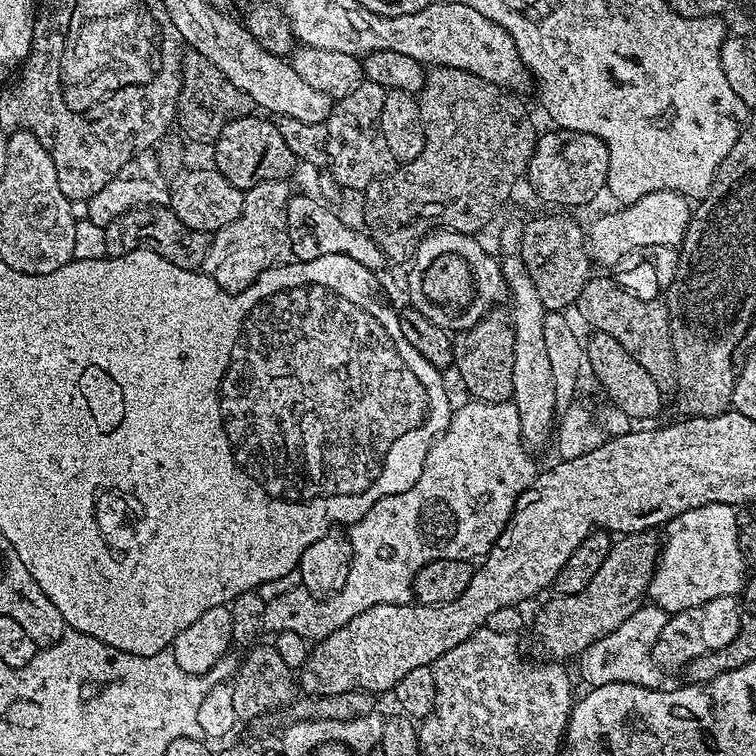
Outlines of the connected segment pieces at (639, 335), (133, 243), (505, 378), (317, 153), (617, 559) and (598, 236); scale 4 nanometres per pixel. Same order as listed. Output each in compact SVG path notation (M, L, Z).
M593 275L582 286L582 294L574 305L575 311L580 312L588 323L589 329L599 330L610 334L610 338L618 338L634 358L651 376L663 377L664 371L669 371L672 360L672 334L668 321L668 309L660 300L643 300L630 294L616 283L611 275Z
M171 207L135 208L122 214L122 218L114 218L114 222L104 227L104 232L108 256L121 256L139 248L145 248L154 254L162 254L166 262L174 262L174 266L182 266L182 270L191 272L203 269L206 254L212 245L212 236L209 233L202 230L190 230L186 222L182 222L172 213Z
M503 307L492 309L468 332L459 333L452 342L454 372L460 375L471 399L482 402L511 401L514 386L514 330L511 315Z
M363 82L345 97L337 99L322 122L308 124L308 130L306 126L300 126L298 118L279 117L282 139L286 146L290 146L290 150L294 150L297 161L304 163L305 160L321 168L325 172L323 175L335 181L341 189L363 190L380 177L388 175L398 164L386 146L386 138L382 138L382 102L386 102L385 88Z
M655 531L630 532L613 543L606 562L598 566L598 574L586 585L586 590L565 596L553 595L536 616L536 636L553 661L562 662L566 656L579 657L591 643L605 638L618 629L645 599L652 570L662 551L661 537Z
M651 192L633 204L625 204L615 210L617 212L608 212L598 217L586 228L588 255L597 265L614 266L626 254L646 246L670 248L679 245L684 239L690 219L690 201L679 192Z

